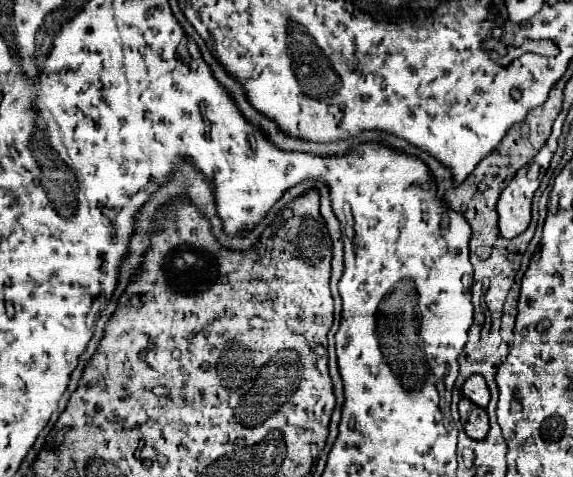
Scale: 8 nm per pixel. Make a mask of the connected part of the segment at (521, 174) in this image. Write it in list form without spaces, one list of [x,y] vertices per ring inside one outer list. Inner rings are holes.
[[[520,169],[516,177],[508,183],[508,187],[500,193],[496,203],[498,211],[498,229],[502,237],[512,239],[526,231],[530,223],[530,205],[538,185],[534,187],[532,181],[526,177],[526,169]]]

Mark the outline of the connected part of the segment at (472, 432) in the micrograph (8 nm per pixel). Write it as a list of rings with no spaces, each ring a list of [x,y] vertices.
[[[466,397],[460,399],[458,403],[460,409],[460,421],[464,425],[464,431],[468,437],[472,439],[484,439],[488,433],[488,415],[482,407],[474,405],[472,401],[468,401]]]

